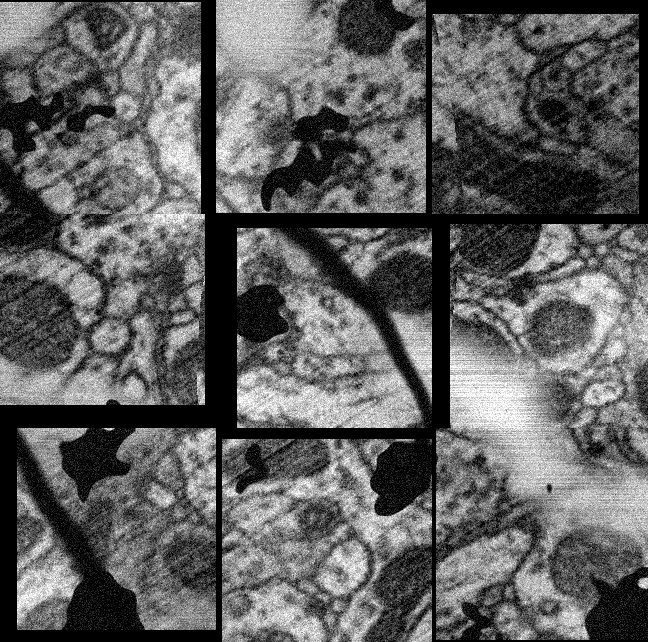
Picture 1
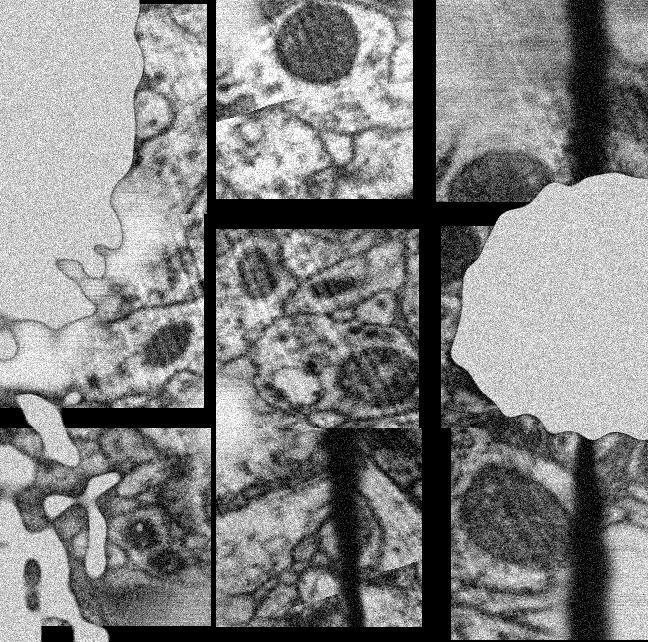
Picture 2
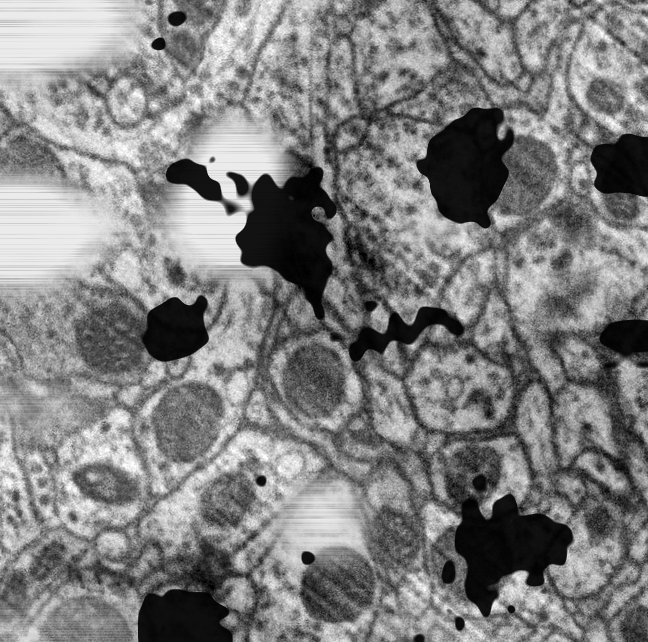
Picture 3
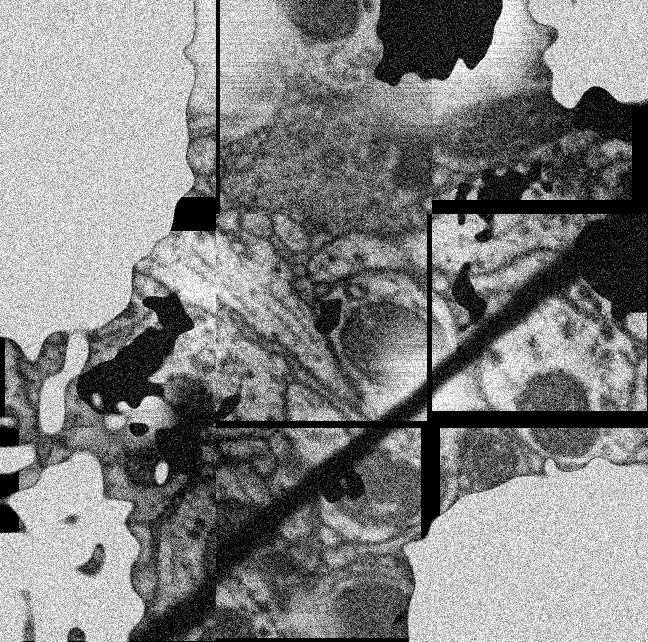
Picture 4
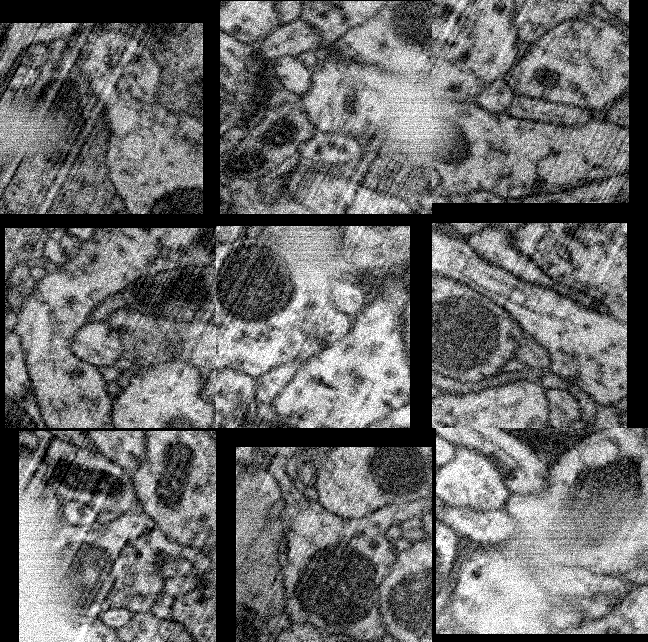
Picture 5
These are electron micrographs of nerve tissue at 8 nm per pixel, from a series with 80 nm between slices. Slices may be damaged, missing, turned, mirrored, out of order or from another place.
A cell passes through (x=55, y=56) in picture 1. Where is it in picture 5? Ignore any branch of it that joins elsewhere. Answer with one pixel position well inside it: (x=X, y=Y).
(x=126, y=447)

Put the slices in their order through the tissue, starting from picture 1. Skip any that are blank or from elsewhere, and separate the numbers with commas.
1, 4, 2, 5, 3

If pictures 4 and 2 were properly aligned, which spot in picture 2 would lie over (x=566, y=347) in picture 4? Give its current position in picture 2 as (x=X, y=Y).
(x=359, y=92)

